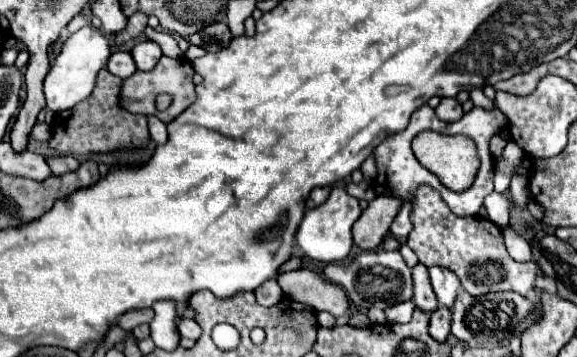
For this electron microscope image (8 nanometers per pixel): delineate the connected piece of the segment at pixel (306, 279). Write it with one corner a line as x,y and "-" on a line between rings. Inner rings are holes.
307,269
289,271
289,273
279,275
277,281
285,295
317,311
327,311
335,317
341,317
349,309
349,299
345,291
339,285
333,285
321,279
313,271
307,271

